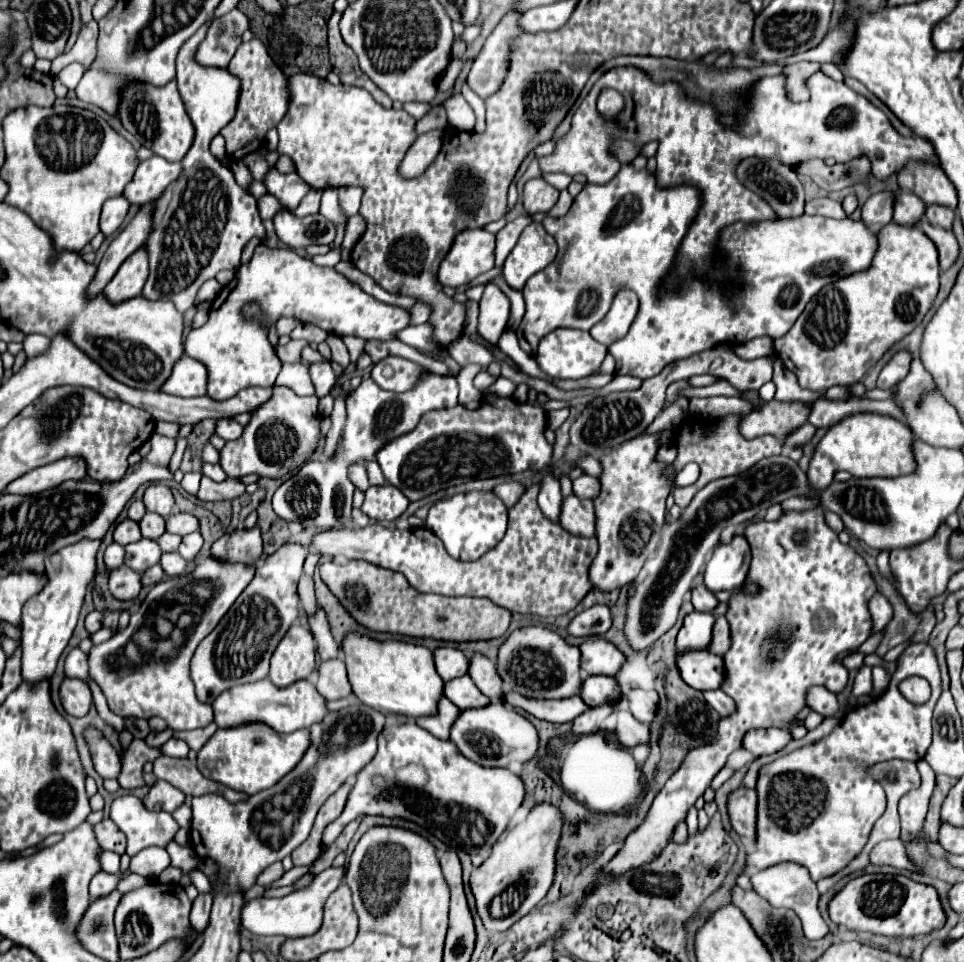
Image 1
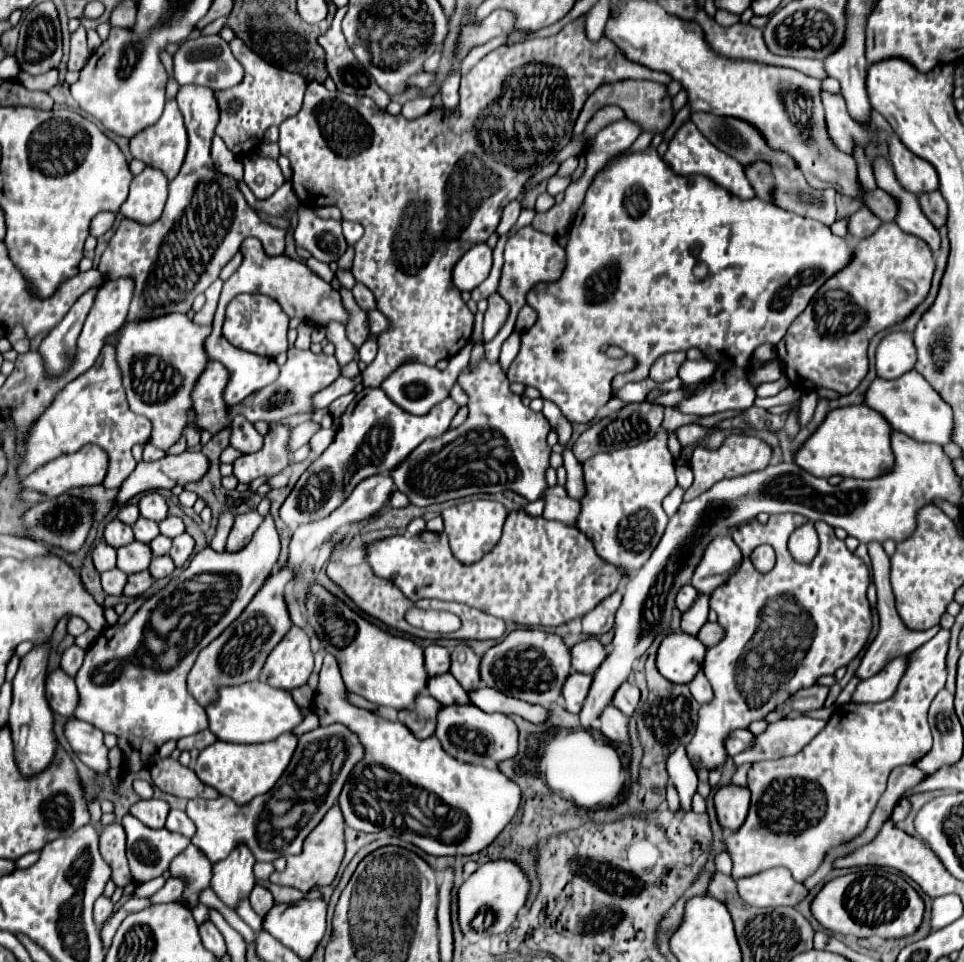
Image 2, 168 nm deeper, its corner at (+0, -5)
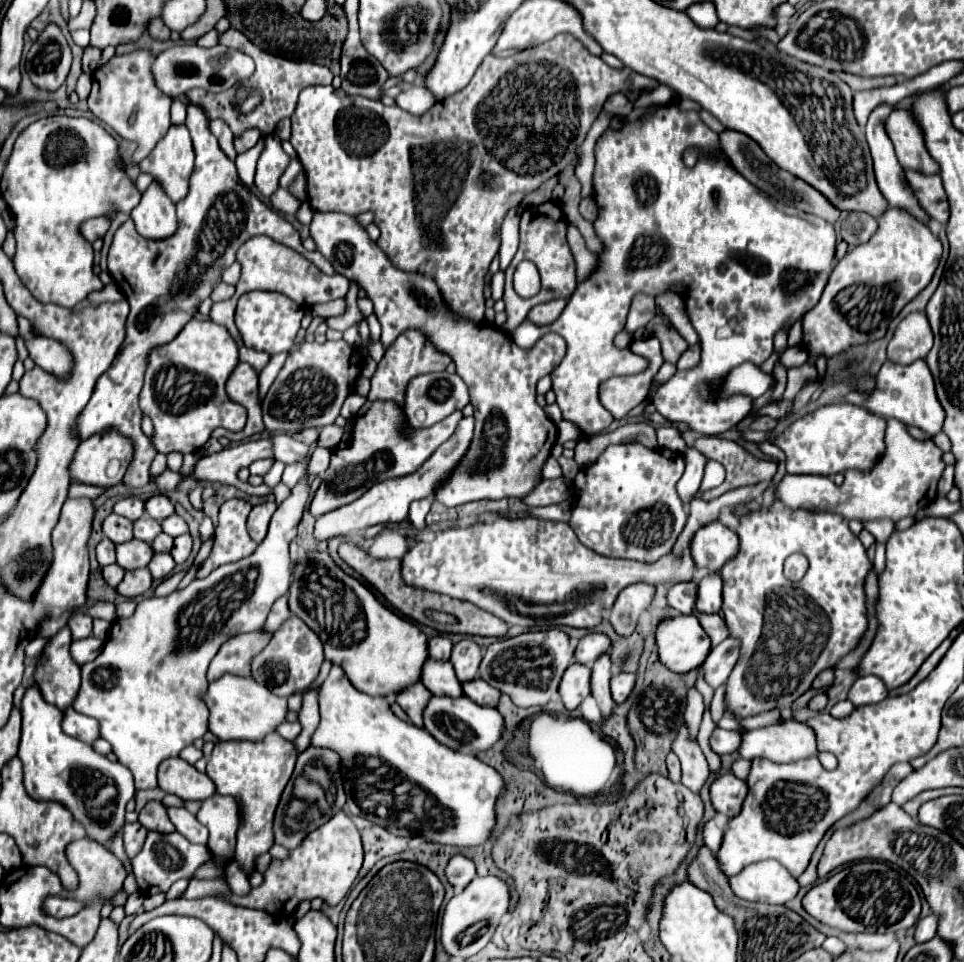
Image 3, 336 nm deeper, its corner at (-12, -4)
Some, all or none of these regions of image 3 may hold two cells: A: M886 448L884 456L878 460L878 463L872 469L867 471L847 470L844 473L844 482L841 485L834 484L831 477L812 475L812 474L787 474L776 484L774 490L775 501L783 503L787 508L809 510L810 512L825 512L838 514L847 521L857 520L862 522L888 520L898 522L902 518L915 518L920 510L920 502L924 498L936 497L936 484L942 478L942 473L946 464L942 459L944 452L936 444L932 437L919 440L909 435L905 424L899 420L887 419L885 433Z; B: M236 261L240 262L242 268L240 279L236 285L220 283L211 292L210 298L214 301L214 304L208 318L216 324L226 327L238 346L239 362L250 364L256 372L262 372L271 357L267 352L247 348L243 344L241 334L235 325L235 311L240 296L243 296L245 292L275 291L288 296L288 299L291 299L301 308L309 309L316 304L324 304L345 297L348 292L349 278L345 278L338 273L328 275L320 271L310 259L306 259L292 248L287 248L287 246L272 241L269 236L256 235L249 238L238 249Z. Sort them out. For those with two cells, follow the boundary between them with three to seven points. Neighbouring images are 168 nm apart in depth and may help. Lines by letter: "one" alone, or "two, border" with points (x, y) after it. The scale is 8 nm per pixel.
A: one
B: two, border (235, 285), (233, 293), (227, 299), (214, 303)

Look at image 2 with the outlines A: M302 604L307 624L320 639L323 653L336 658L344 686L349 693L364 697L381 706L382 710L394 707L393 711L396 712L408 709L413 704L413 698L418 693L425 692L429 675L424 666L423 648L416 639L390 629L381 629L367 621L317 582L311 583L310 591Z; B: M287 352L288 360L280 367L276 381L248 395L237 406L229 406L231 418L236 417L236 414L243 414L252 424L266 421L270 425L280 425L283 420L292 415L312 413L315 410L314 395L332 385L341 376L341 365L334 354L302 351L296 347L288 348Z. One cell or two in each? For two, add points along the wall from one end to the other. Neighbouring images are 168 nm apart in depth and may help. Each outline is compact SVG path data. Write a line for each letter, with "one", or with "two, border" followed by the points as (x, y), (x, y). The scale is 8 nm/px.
A: one
B: one

